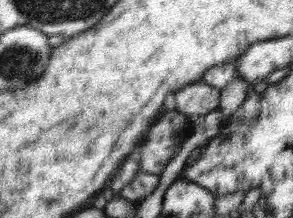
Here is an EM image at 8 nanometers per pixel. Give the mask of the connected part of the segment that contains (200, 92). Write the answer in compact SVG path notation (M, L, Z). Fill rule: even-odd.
M194 82L174 92L175 110L187 116L205 115L218 108L220 89Z

